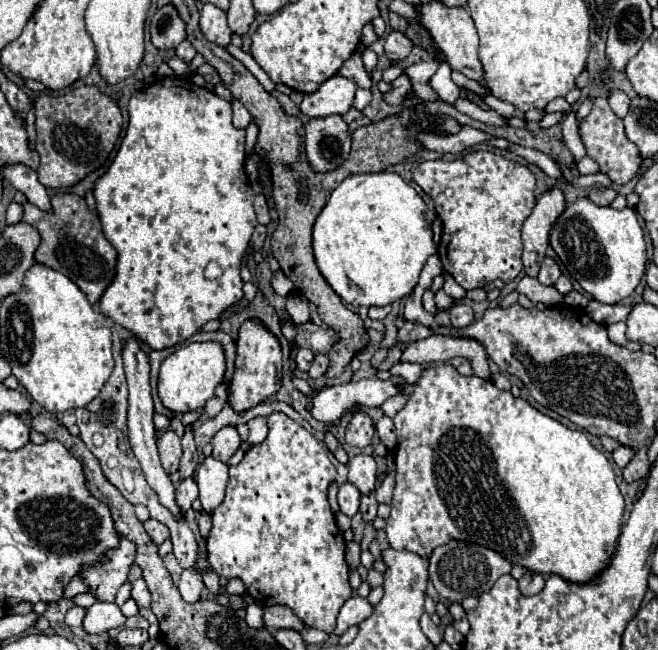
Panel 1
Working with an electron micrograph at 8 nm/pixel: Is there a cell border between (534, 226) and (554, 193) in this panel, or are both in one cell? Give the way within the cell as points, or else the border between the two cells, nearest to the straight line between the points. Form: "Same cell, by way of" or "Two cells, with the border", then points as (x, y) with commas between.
Same cell, by way of (542, 207)

